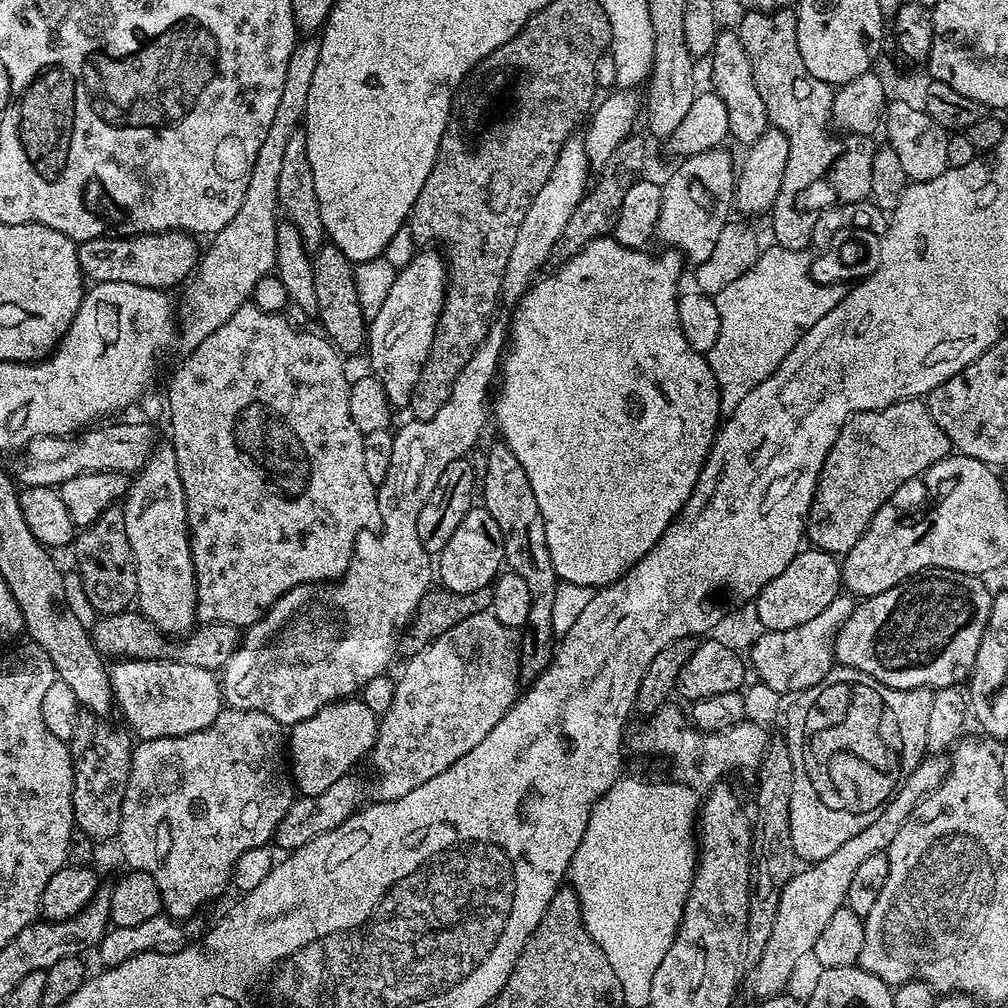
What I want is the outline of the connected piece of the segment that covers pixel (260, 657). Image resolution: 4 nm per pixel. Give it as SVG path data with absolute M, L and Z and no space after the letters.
M494 322L488 327L488 333L482 342L482 346L478 346L478 350L474 352L474 358L470 358L470 362L462 368L462 374L458 374L458 378L450 392L450 398L446 400L446 406L442 406L442 410L438 410L438 414L434 414L434 418L429 420L412 418L409 419L409 424L402 425L398 430L395 429L389 456L389 468L386 470L384 483L379 485L376 493L378 510L380 511L380 519L378 521L380 533L377 536L374 534L375 531L372 530L365 530L360 533L360 537L356 540L356 549L352 551L350 566L339 580L335 582L321 582L319 584L299 584L291 588L282 598L272 604L271 608L264 613L263 618L257 624L253 624L251 628L243 633L240 647L236 649L236 653L228 659L222 669L222 700L227 707L270 714L270 718L274 718L281 726L293 726L296 723L302 722L303 719L308 719L311 715L317 714L318 710L322 710L327 704L355 697L360 689L366 686L366 682L370 682L370 678L383 676L389 671L388 667L391 666L392 659L398 656L398 637L408 627L409 621L415 614L416 607L422 600L422 596L434 584L433 561L432 564L428 561L431 560L430 553L424 549L422 541L418 538L418 514L422 514L422 506L426 506L426 498L430 498L434 486L438 486L438 478L442 478L442 470L446 470L446 466L450 466L450 462L465 459L469 455L468 451L479 442L480 435L484 432L484 427L490 424L490 397L493 395L494 385L497 383L498 373L502 368L502 357L505 351L505 325L503 328L500 322Z

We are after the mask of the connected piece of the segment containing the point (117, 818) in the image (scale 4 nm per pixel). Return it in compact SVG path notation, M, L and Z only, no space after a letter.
M91 714L85 717L85 720L83 717L77 723L70 741L74 770L72 813L76 819L75 827L97 842L115 841L120 835L122 798L130 774L134 744L127 731L124 733L111 728L107 724L107 719L97 718Z

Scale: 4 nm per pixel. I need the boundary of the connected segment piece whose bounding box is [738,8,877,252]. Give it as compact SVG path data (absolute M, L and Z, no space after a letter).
M777 8L774 12L748 10L743 15L738 31L742 38L742 46L746 46L746 58L750 58L754 66L754 82L758 86L758 94L762 94L762 102L766 102L769 125L782 130L782 134L786 134L786 142L790 142L790 158L786 158L786 174L782 174L782 186L778 190L778 198L770 209L772 236L776 239L773 241L786 250L802 252L811 245L814 222L818 222L824 211L835 208L837 204L853 204L871 197L872 155L876 153L877 145L871 136L837 134L834 131L833 85L814 78L814 74L806 70L806 62L802 62L802 50L798 50L796 13L792 8Z

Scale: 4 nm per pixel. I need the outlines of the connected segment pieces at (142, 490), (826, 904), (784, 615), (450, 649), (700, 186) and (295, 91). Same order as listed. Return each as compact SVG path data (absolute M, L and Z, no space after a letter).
M157 443L148 460L131 477L128 491L122 501L126 518L126 538L130 538L130 550L134 550L136 563L136 598L141 616L158 626L161 632L172 638L180 638L192 631L196 618L196 571L192 561L192 541L188 535L188 507L182 490L182 478L178 474L176 449L171 443Z
M932 754L921 760L920 765L896 789L895 796L889 800L882 814L878 814L878 818L874 818L874 822L870 822L870 826L862 830L862 834L854 834L850 842L842 842L842 846L838 846L834 854L801 867L786 882L778 897L777 917L770 938L767 939L766 948L762 951L756 972L750 977L750 984L757 992L757 997L767 998L787 989L784 987L787 986L796 963L811 953L814 942L818 942L818 934L822 934L826 927L826 922L834 918L839 908L845 907L850 882L854 879L854 870L858 870L860 863L870 858L870 854L887 853L890 842L894 842L894 834L902 830L914 806L918 806L944 781L948 774L948 766L949 761L940 754Z
M804 548L801 549L793 558L789 566L767 584L766 587L759 592L754 601L757 608L758 617L765 631L788 630L794 626L800 626L804 622L816 618L818 614L826 610L826 606L830 606L830 602L834 602L834 598L841 595L842 581L840 579L841 561L837 559L831 552L822 551L820 549Z
M487 611L475 614L474 617L466 618L465 621L459 622L453 629L447 630L436 640L430 641L420 652L407 657L406 662L408 662L408 665L405 666L404 673L398 676L396 680L394 702L390 704L390 710L386 710L379 717L377 740L374 742L370 753L370 761L372 760L373 766L376 767L375 799L377 801L402 798L402 794L410 794L410 790L415 790L417 786L422 786L422 782L430 782L430 778L434 778L434 774L442 774L442 770L446 770L451 764L458 762L458 758L462 758L462 754L474 750L474 746L478 746L478 742L482 742L482 738L486 738L486 734L490 734L490 730L494 730L494 726L498 726L498 722L502 722L502 718L508 713L508 709L518 699L516 687L521 687L522 684L519 670L519 654L520 641L517 633L513 629L502 626L502 622L498 622L498 618L494 618L491 611Z
M717 146L683 157L680 165L669 174L668 181L662 184L662 214L658 214L655 239L679 252L692 266L710 258L714 242L718 242L718 234L722 234L731 217L728 215L734 212L738 164L735 159L732 161L726 149Z
M304 38L297 43L290 54L290 62L286 66L286 86L282 86L282 98L278 101L278 110L274 110L274 122L270 122L270 130L266 130L266 138L259 147L258 156L251 171L250 183L246 188L246 195L242 206L234 214L222 231L213 235L212 244L206 248L197 263L194 277L187 283L181 304L176 310L176 347L181 355L193 352L214 332L251 299L254 286L266 275L269 275L276 265L277 254L277 226L279 224L276 212L280 207L277 202L278 177L282 170L283 151L286 142L290 142L290 134L294 134L301 127L306 110L306 97L310 95L310 78L314 78L314 69L318 66L320 41L316 38Z

